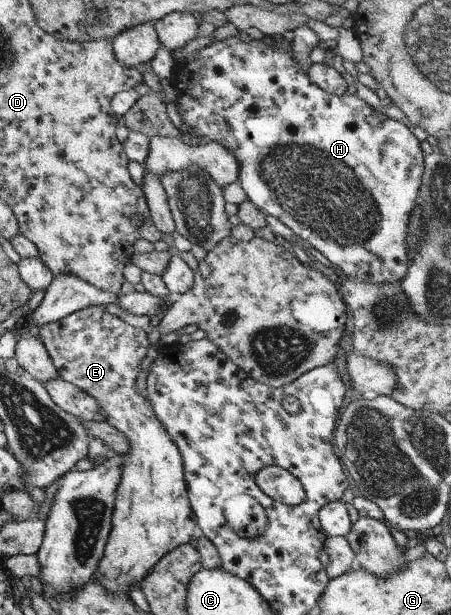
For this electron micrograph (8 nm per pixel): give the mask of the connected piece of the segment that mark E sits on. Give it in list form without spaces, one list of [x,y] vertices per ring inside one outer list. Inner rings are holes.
[[[92,306],[31,331],[44,346],[59,379],[91,397],[103,413],[104,421],[118,430],[127,441],[128,451],[120,455],[124,464],[121,466],[119,484],[115,489],[111,530],[97,570],[91,578],[92,581],[99,581],[110,593],[123,591],[127,594],[128,584],[136,583],[139,586],[142,578],[164,554],[182,544],[192,543],[198,532],[195,516],[192,515],[187,500],[179,449],[156,419],[151,405],[147,402],[148,398],[140,396],[136,389],[136,377],[140,367],[147,361],[147,330],[133,328],[120,318],[103,312],[103,307]]]

